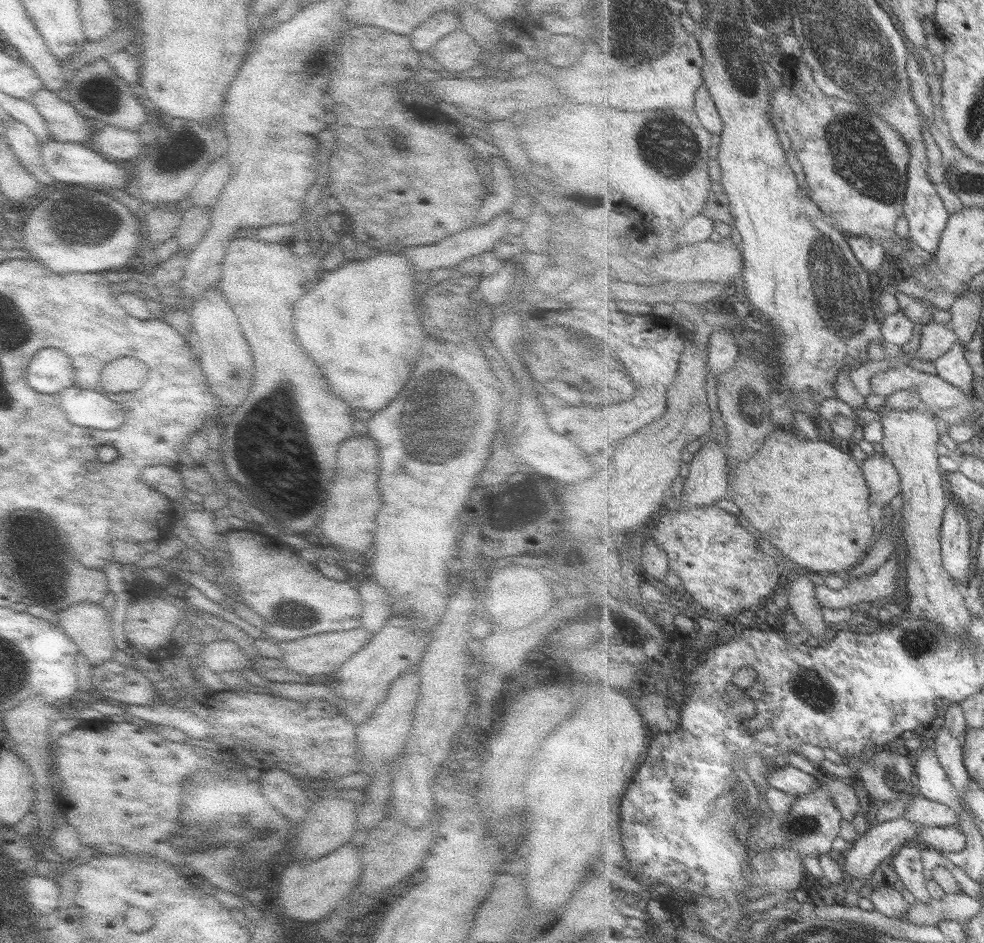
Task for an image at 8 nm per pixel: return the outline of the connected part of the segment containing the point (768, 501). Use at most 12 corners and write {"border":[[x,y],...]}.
{"border":[[790,427],[731,466],[742,520],[809,573],[874,547],[861,462]]}

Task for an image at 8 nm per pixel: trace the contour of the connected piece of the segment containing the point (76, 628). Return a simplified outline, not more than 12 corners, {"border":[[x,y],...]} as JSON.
{"border":[[89,600],[54,620],[95,667],[118,646],[110,612]]}

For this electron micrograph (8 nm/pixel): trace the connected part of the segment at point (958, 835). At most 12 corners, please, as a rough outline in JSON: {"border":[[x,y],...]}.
{"border":[[961,827],[924,828],[920,845],[951,856],[968,838]]}

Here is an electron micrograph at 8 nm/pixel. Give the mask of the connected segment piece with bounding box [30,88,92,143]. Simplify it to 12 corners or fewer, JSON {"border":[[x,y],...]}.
{"border":[[42,88],[30,102],[54,140],[90,140],[88,120],[64,95]]}

